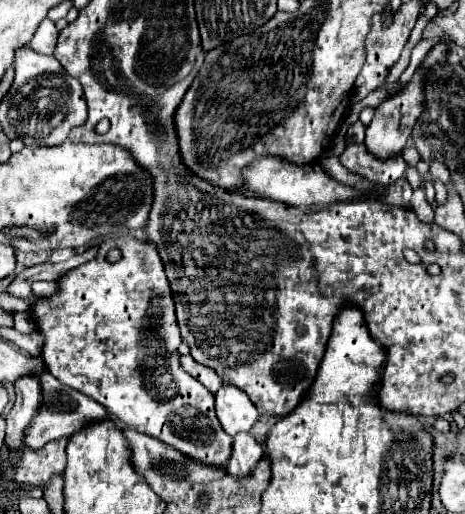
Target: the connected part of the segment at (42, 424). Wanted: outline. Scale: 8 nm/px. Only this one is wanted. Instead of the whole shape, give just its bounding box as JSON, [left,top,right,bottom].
[22,372,110,450]

